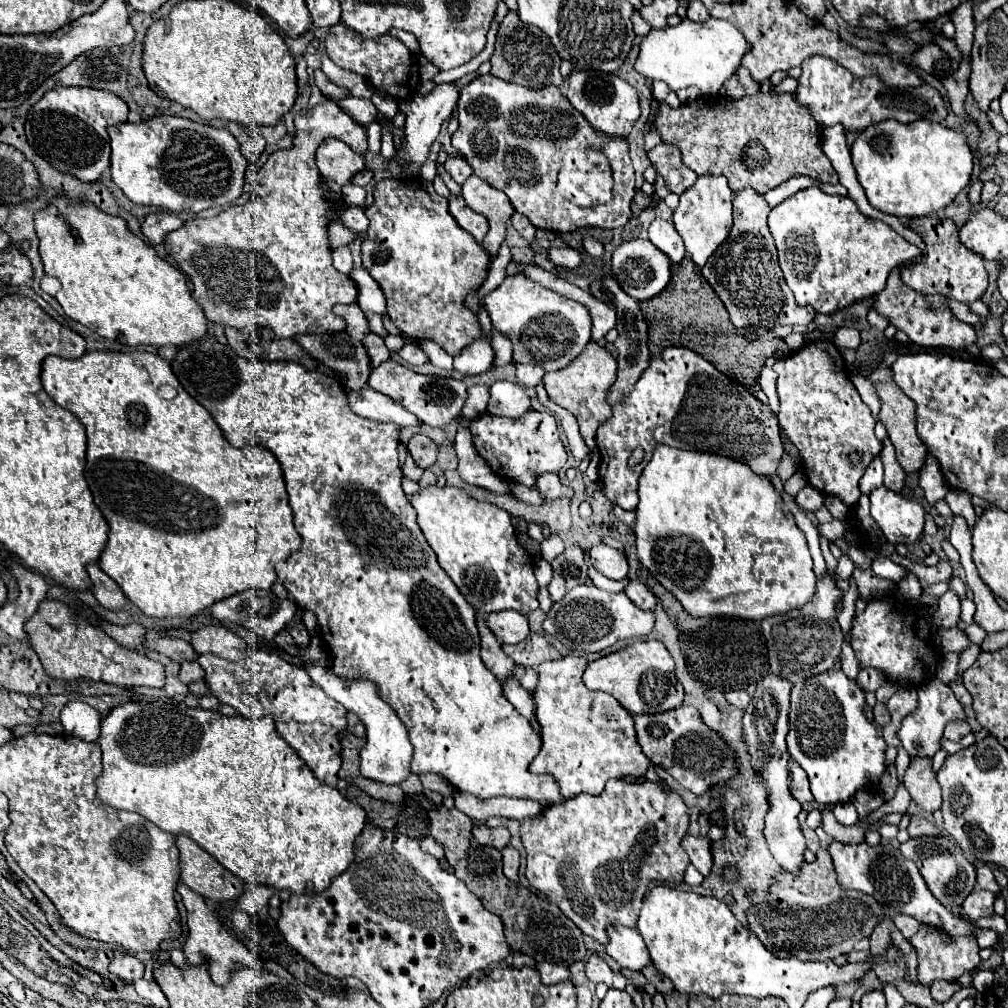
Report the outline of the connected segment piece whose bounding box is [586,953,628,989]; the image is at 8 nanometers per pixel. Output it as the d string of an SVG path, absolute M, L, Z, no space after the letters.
M592 953L592 955L588 957L588 961L586 961L586 975L588 975L590 981L594 981L594 983L604 983L604 985L608 985L608 987L612 987L612 989L624 989L626 983L628 983L624 975L614 973L614 971L606 965L606 961L604 961L602 957L594 955L594 953Z

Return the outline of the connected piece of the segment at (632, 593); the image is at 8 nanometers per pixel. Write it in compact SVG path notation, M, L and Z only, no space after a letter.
M630 581L630 583L626 585L624 593L626 593L626 595L632 599L632 603L638 605L640 609L654 611L654 607L656 607L656 603L658 603L656 595L654 595L644 583L640 583L640 581Z

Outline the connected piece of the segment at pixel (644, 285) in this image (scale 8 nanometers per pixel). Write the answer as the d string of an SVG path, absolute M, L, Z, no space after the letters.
M632 239L622 243L620 247L614 249L614 261L612 261L612 273L618 285L622 287L624 293L634 297L636 301L646 301L656 297L670 281L670 259L668 255L660 253L648 239Z

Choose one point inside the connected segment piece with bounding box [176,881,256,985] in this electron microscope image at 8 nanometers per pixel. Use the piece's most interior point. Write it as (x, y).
(207, 937)

